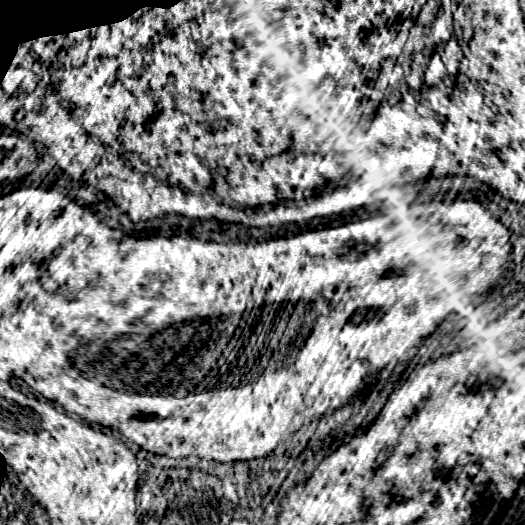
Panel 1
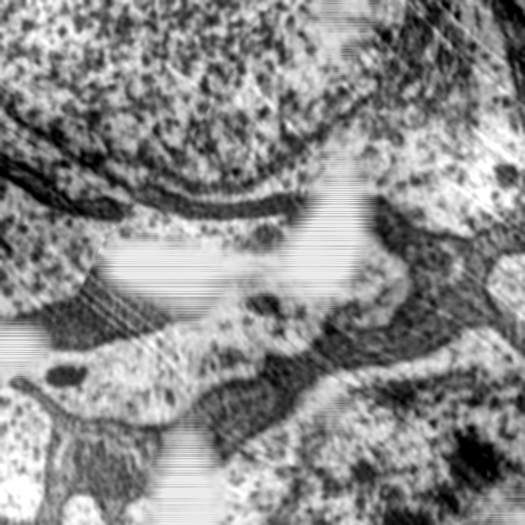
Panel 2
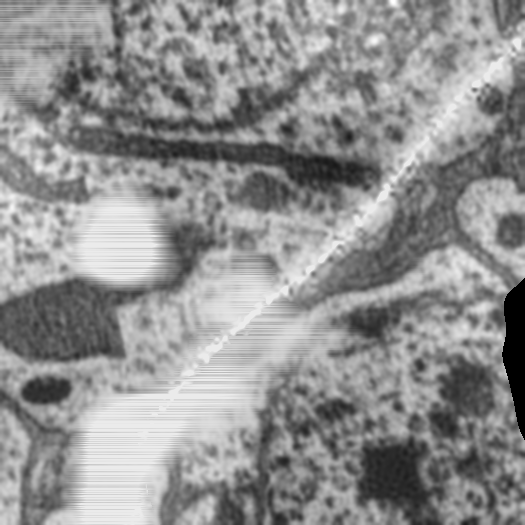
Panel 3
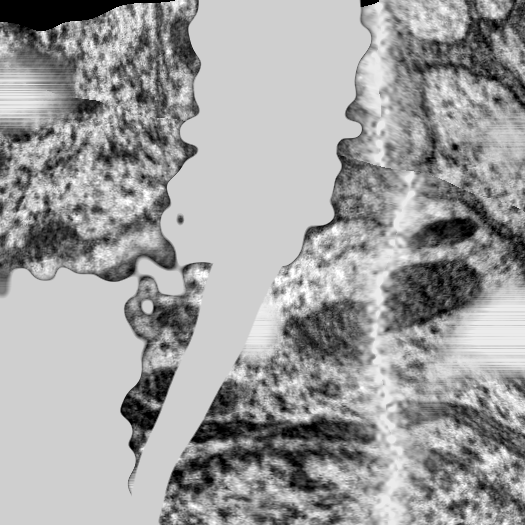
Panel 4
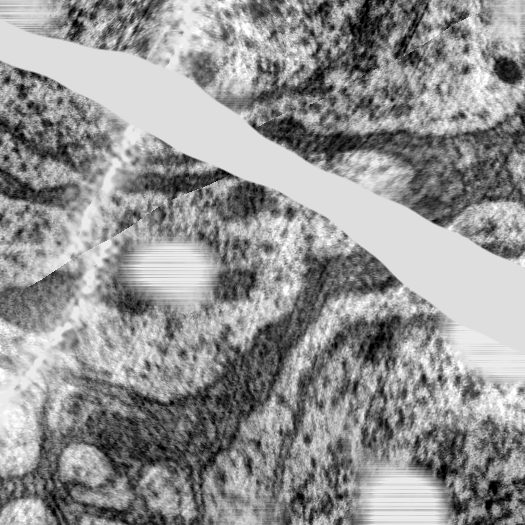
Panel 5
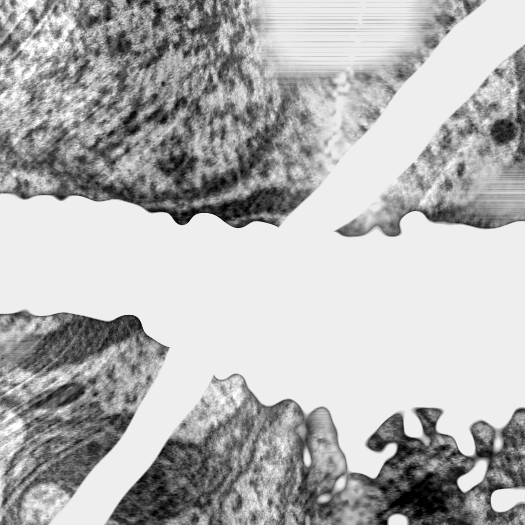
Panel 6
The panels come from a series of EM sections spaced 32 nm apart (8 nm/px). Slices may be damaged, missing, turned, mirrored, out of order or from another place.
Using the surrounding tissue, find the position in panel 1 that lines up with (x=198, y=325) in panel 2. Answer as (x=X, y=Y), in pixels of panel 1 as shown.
(x=290, y=371)

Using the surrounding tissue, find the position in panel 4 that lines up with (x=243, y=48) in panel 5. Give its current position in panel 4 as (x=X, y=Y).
(x=237, y=503)

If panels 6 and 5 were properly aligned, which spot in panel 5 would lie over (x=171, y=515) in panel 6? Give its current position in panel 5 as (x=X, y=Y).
(x=147, y=459)

